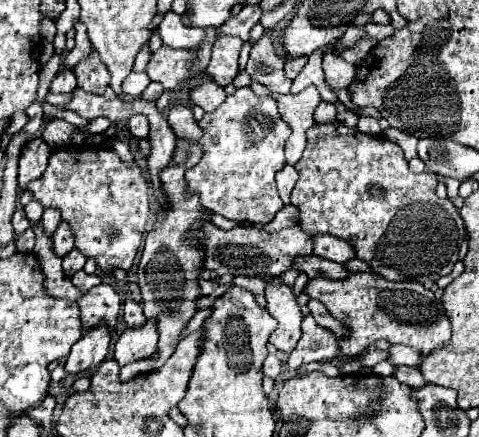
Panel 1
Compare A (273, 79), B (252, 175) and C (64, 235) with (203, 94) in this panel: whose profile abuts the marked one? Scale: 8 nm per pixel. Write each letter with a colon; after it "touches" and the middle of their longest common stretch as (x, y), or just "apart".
A: apart
B: touches (219, 106)
C: apart

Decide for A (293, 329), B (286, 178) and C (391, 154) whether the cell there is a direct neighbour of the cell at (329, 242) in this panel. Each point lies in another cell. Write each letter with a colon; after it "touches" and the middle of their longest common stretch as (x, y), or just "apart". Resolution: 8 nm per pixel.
A: apart
B: apart
C: touches (338, 238)

